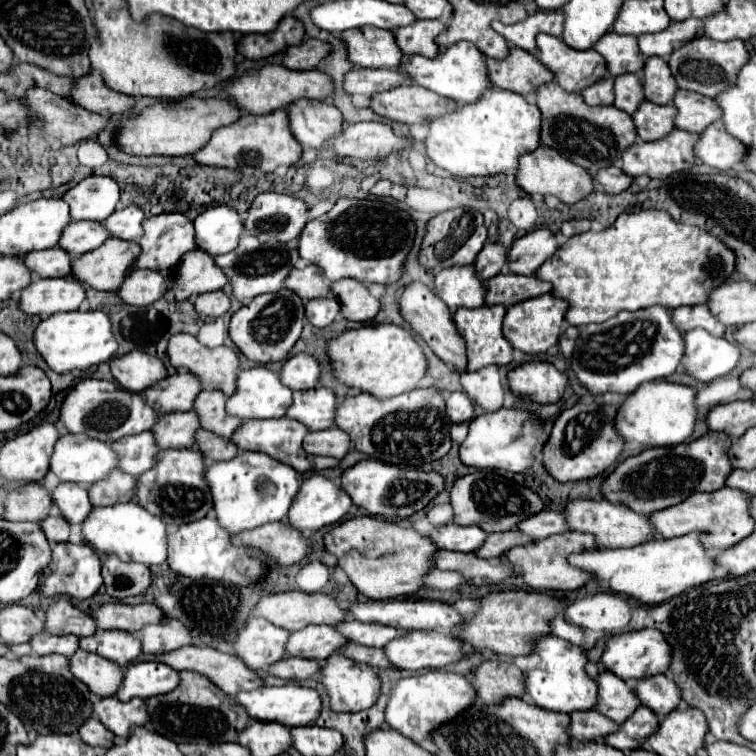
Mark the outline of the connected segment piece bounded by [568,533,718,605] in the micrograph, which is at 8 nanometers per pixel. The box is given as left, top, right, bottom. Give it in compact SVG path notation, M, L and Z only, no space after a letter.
M688 533L674 539L654 539L646 541L646 545L626 549L620 547L574 553L568 557L568 561L588 573L594 573L596 579L606 581L614 593L626 593L646 605L668 601L690 587L712 581L718 567L712 553L700 541L700 533Z

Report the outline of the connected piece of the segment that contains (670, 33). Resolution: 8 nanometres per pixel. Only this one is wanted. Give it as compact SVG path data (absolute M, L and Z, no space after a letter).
M684 19L684 21L672 21L668 29L652 35L640 35L638 37L638 49L646 57L668 57L676 47L684 45L684 41L692 41L692 37L702 37L702 19Z

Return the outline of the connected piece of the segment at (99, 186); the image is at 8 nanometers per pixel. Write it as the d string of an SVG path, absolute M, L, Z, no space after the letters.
M92 175L68 189L62 199L70 205L70 215L74 221L104 221L118 207L120 187L112 177Z

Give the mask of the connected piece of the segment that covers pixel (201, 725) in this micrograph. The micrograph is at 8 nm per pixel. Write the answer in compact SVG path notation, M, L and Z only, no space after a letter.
M180 671L180 683L174 691L164 695L154 695L144 699L150 721L146 729L172 739L174 743L194 743L208 745L212 741L236 741L236 735L248 725L248 713L234 703L232 697L222 693L216 685L212 685L204 675L192 671Z

